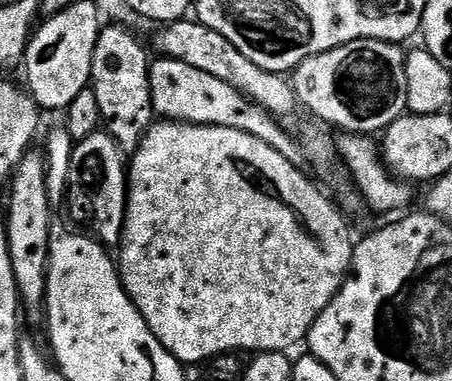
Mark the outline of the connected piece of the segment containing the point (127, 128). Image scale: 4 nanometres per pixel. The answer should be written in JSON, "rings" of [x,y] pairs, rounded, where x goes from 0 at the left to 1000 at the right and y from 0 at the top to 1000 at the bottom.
{"rings":[[[223,68],[217,118],[208,118],[208,171],[199,228],[217,260],[228,341],[268,396],[296,402],[341,320],[332,234],[327,134],[274,71]]]}

